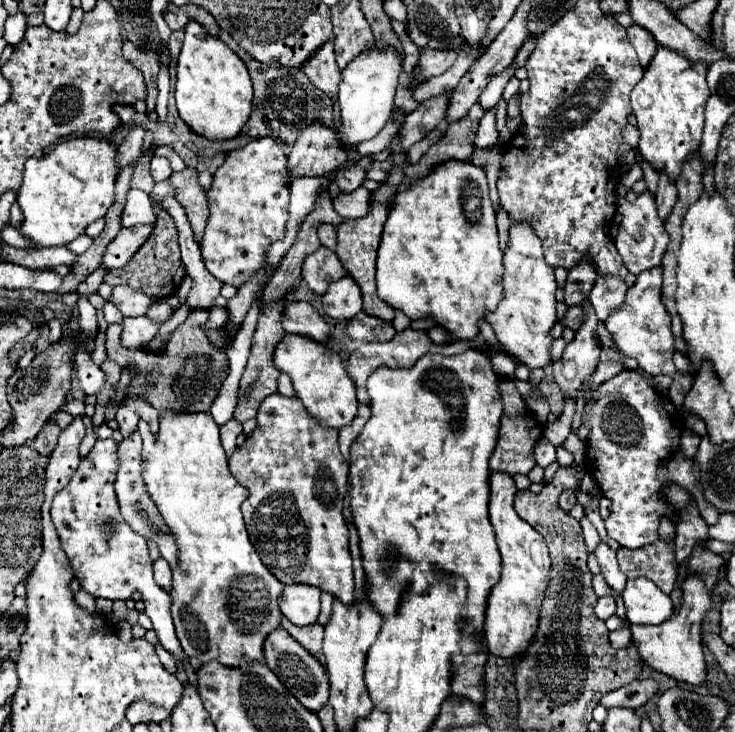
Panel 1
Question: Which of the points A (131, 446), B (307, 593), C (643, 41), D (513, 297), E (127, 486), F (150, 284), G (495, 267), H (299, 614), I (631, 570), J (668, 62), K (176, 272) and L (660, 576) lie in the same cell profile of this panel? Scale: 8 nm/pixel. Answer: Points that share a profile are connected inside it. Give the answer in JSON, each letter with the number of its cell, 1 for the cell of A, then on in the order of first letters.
{"A":1,"B":2,"C":3,"D":4,"E":1,"F":5,"G":6,"H":2,"I":7,"J":8,"K":5,"L":7}

